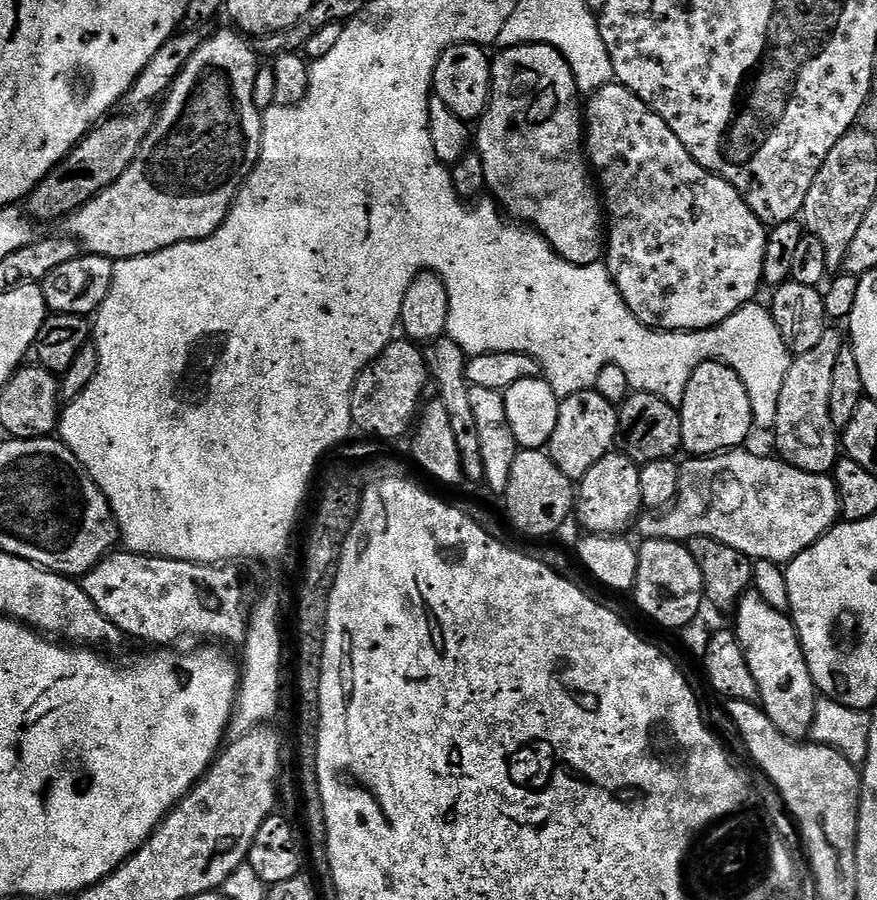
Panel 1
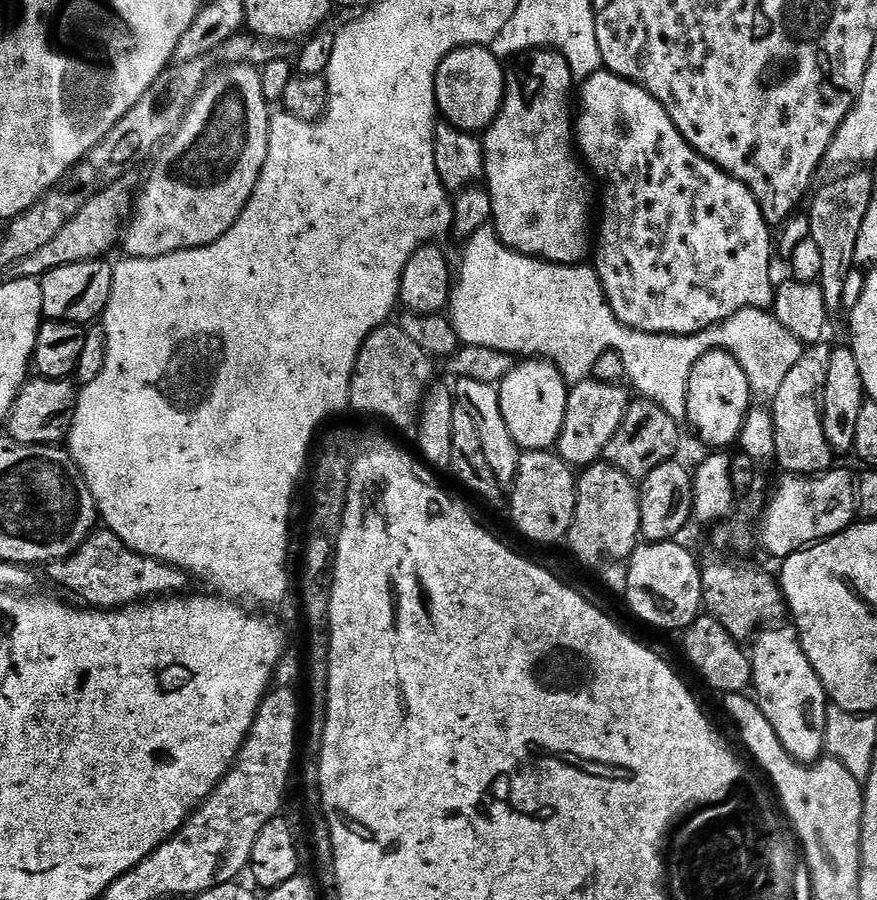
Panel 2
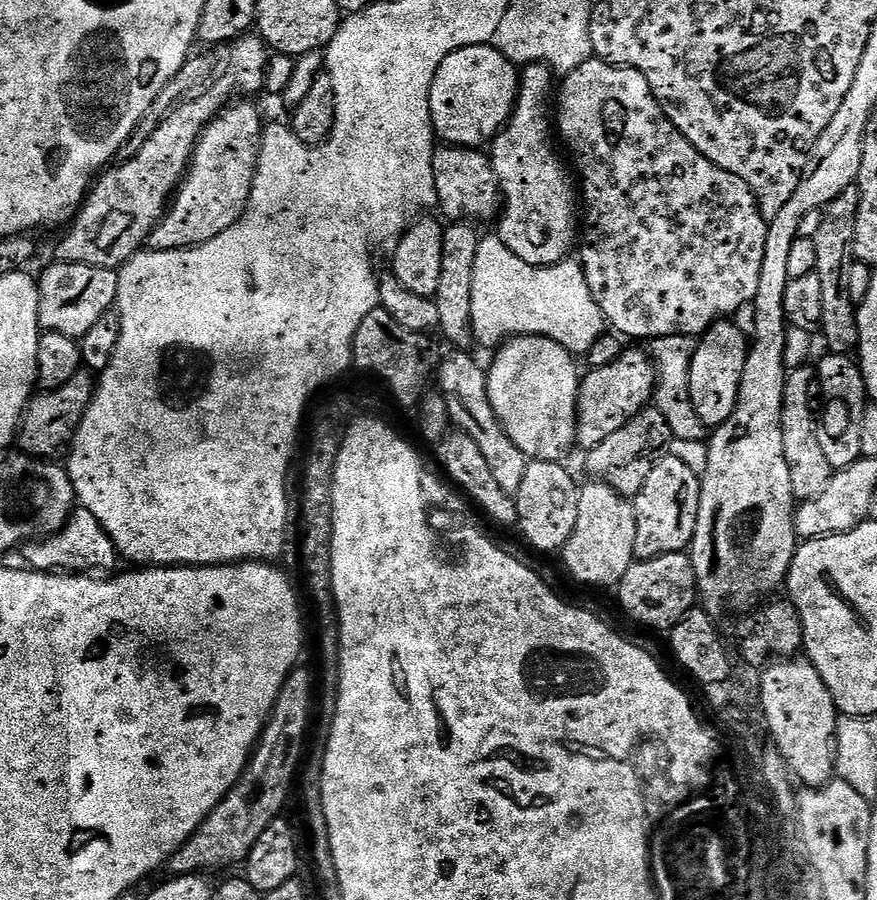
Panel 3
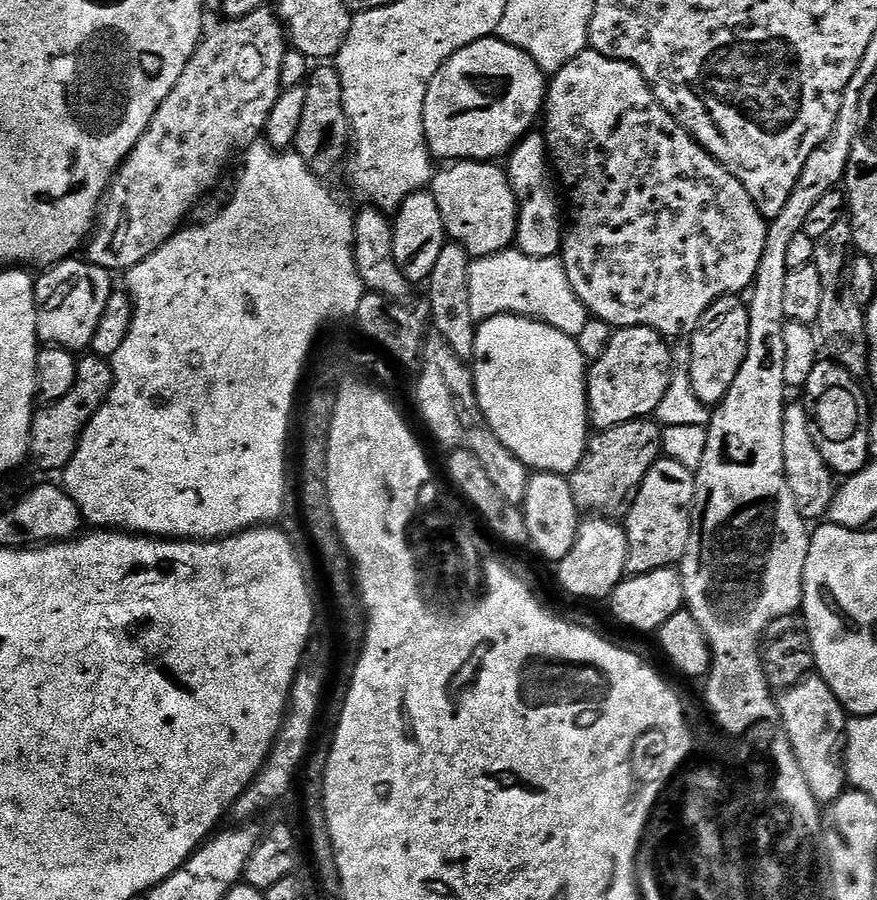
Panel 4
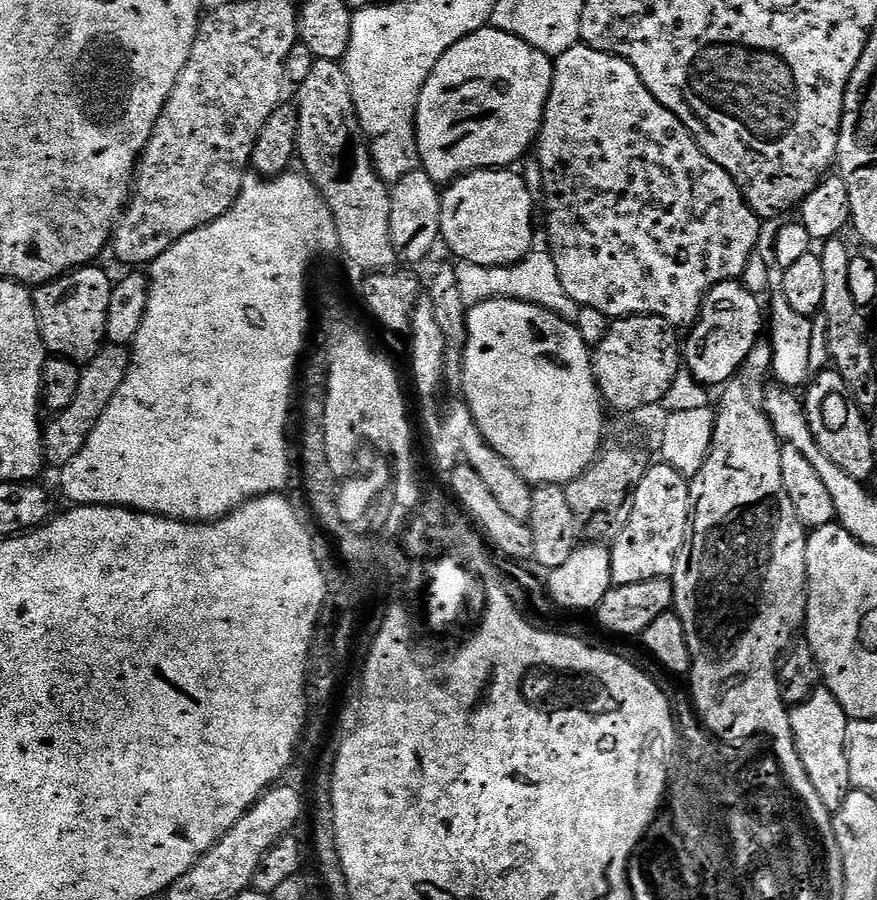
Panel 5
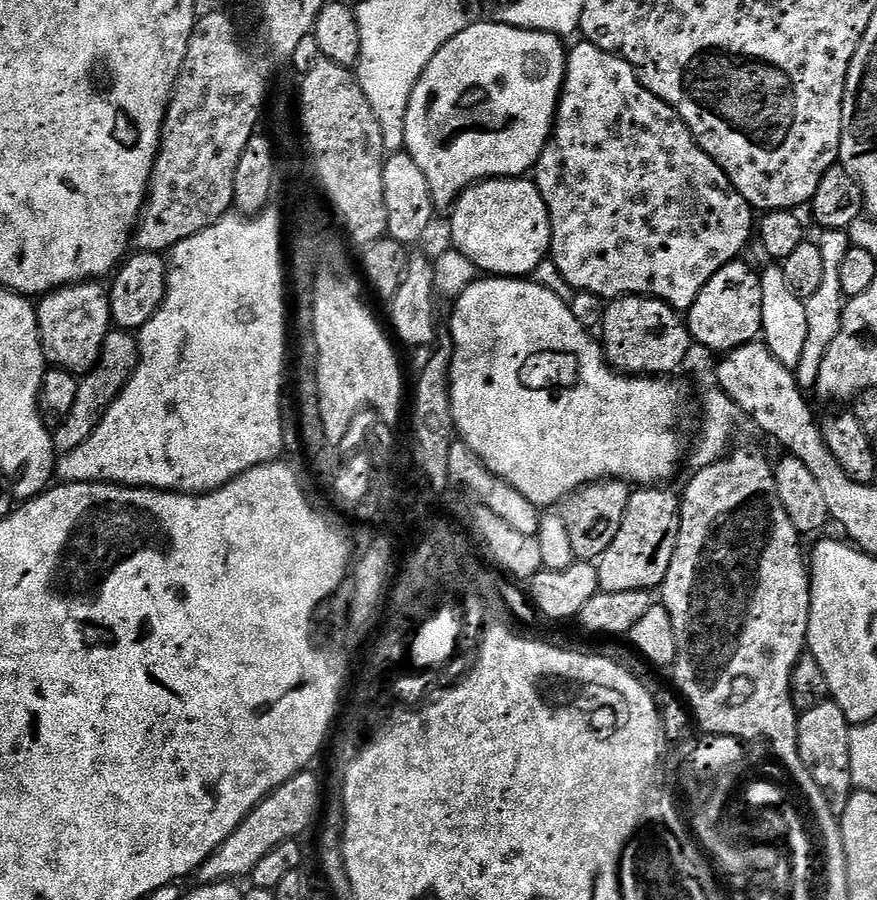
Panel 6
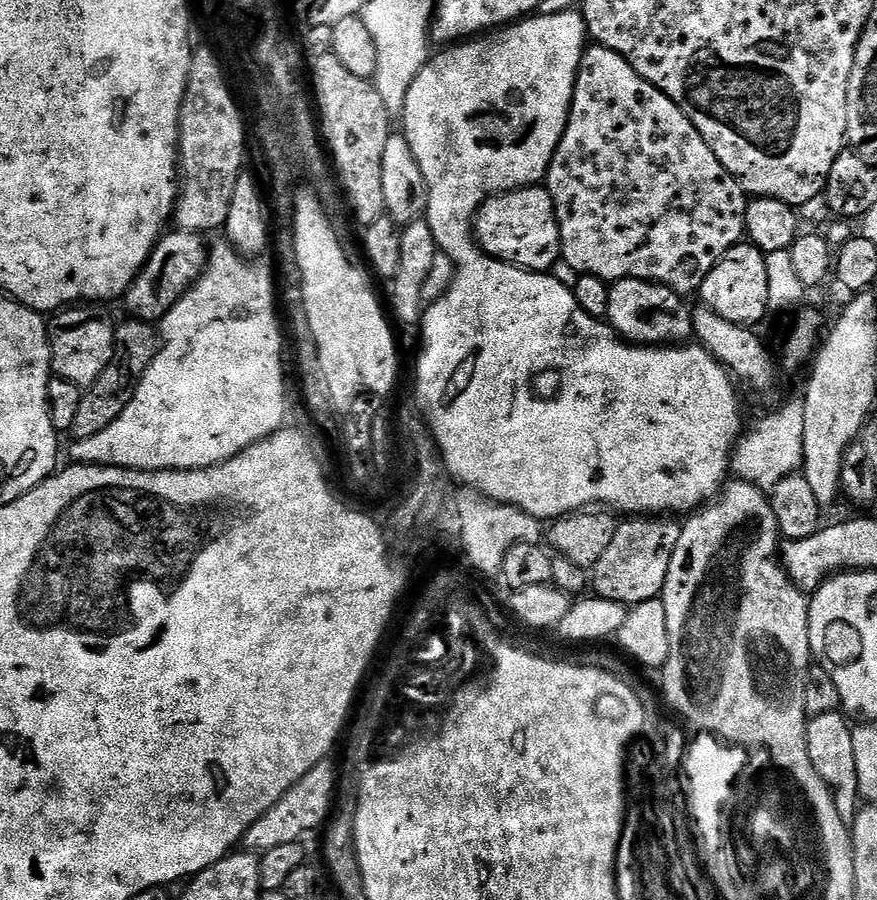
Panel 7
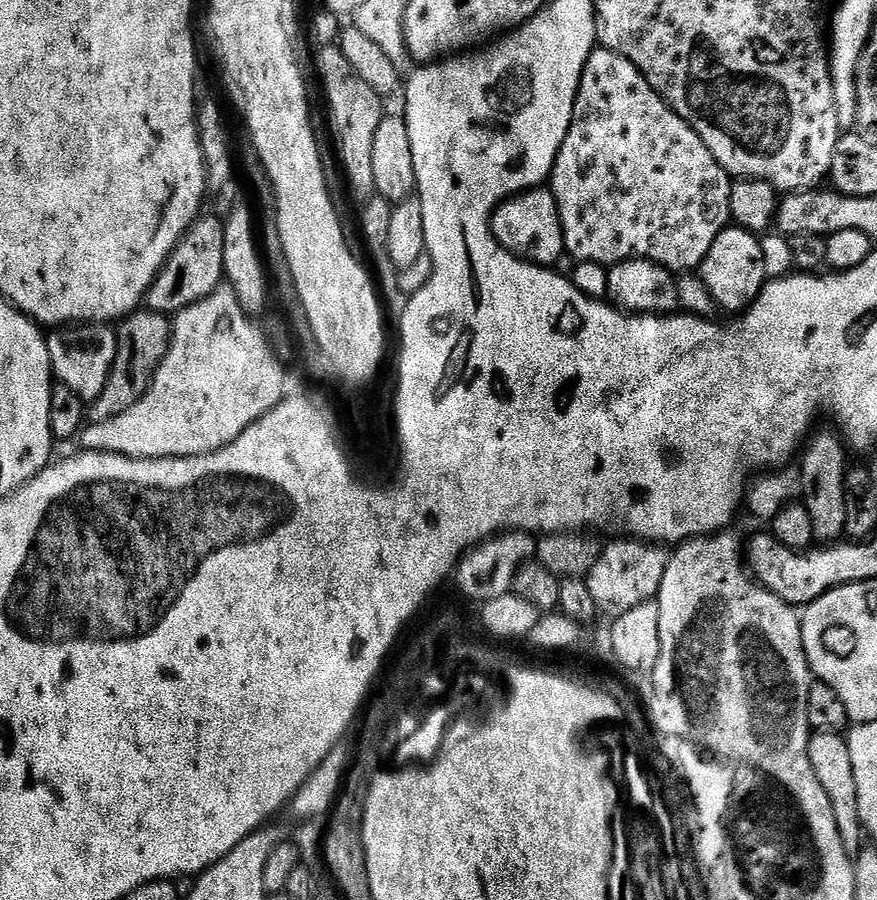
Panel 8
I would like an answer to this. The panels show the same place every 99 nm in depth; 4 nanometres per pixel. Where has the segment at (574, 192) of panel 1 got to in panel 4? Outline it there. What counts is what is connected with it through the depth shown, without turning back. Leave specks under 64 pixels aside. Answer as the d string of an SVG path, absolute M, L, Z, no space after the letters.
M543 135L525 136L507 157L506 171L516 195L516 205L520 207L515 247L527 256L556 256L560 250L560 241L564 237L566 224L562 219L562 204L558 199L558 188L554 183L553 173L550 171L548 147Z

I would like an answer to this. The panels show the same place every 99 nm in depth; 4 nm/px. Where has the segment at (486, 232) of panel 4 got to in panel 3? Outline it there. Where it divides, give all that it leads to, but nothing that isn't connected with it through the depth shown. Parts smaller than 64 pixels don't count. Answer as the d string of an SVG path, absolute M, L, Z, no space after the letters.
M441 143L432 155L434 162L434 186L436 204L455 222L467 218L472 222L481 222L497 215L502 204L500 184L492 169L491 159L483 156L483 151L474 148L462 148L459 144Z

